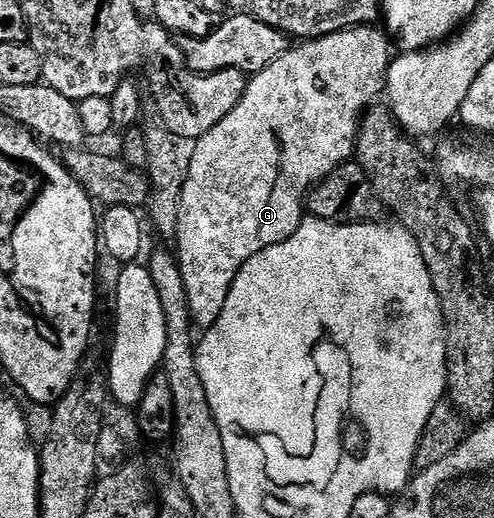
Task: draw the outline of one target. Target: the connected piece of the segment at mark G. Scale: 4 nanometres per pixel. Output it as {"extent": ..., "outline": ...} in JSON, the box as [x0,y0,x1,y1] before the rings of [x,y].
{"extent":[174,25,390,328],"outline":[[[365,25],[350,27],[346,31],[335,31],[317,39],[300,41],[289,46],[282,57],[278,57],[270,65],[266,65],[266,69],[262,69],[247,80],[244,95],[234,105],[234,109],[230,109],[230,113],[226,113],[222,121],[218,121],[202,138],[198,139],[194,157],[189,158],[189,171],[182,185],[180,208],[177,213],[178,225],[174,238],[175,245],[180,246],[180,251],[178,250],[180,272],[182,281],[186,285],[188,308],[197,328],[207,328],[220,316],[222,305],[226,303],[232,283],[236,280],[236,274],[240,272],[242,265],[246,265],[246,261],[250,261],[250,257],[254,257],[262,249],[270,249],[270,245],[278,245],[286,241],[296,232],[301,219],[306,215],[304,202],[309,188],[321,182],[325,177],[339,172],[343,168],[340,166],[347,159],[353,158],[356,150],[356,134],[360,131],[360,120],[364,112],[377,102],[376,94],[379,96],[384,90],[384,76],[388,74],[390,62],[388,43],[390,44],[389,36],[379,26]]]}

